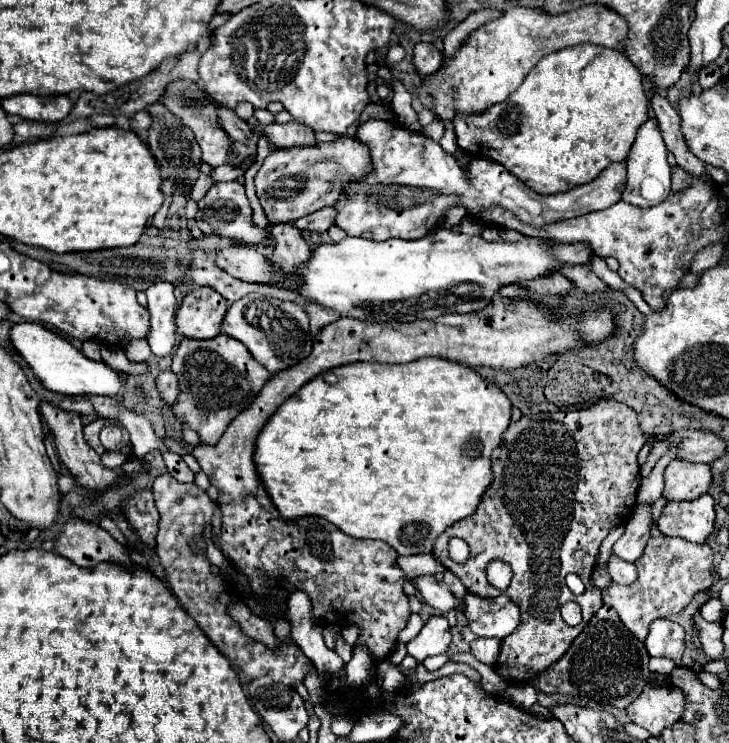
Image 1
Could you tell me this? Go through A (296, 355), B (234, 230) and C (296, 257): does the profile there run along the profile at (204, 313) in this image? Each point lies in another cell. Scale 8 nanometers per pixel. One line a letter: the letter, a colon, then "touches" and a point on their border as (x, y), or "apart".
A: touches (223, 317)
B: apart
C: apart

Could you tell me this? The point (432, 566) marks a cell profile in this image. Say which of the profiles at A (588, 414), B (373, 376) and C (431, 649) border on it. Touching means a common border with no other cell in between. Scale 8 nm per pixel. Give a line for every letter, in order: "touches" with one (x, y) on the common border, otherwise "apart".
A: touches (438, 560)
B: touches (414, 554)
C: apart

